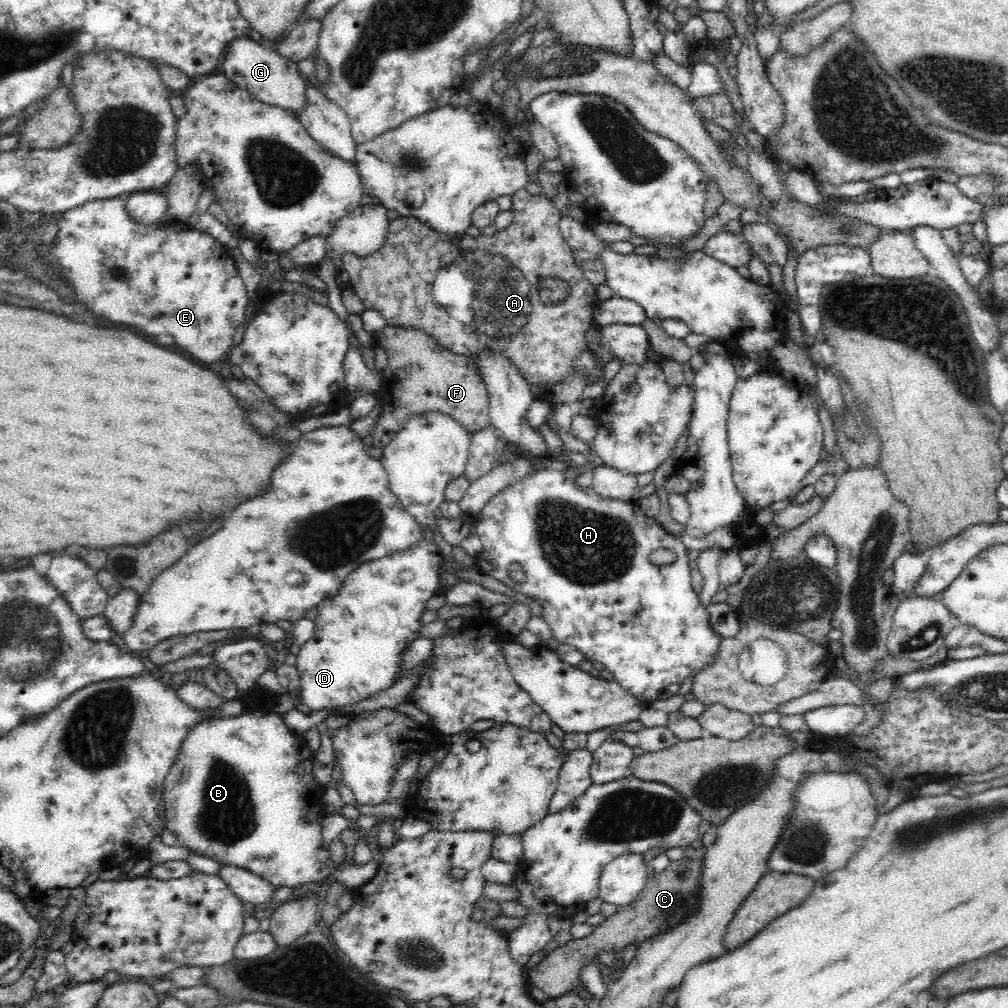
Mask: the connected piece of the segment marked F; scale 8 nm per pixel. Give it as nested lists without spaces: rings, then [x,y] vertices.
[[[386,325],[380,336],[376,338],[376,343],[386,351],[388,363],[384,370],[386,378],[383,379],[381,388],[377,392],[381,412],[369,434],[371,444],[374,447],[383,450],[394,440],[398,431],[405,427],[404,423],[408,422],[410,418],[430,411],[440,411],[440,413],[454,417],[471,434],[491,424],[488,393],[482,384],[482,378],[474,367],[472,355],[454,354],[436,344],[430,335],[414,328]]]

